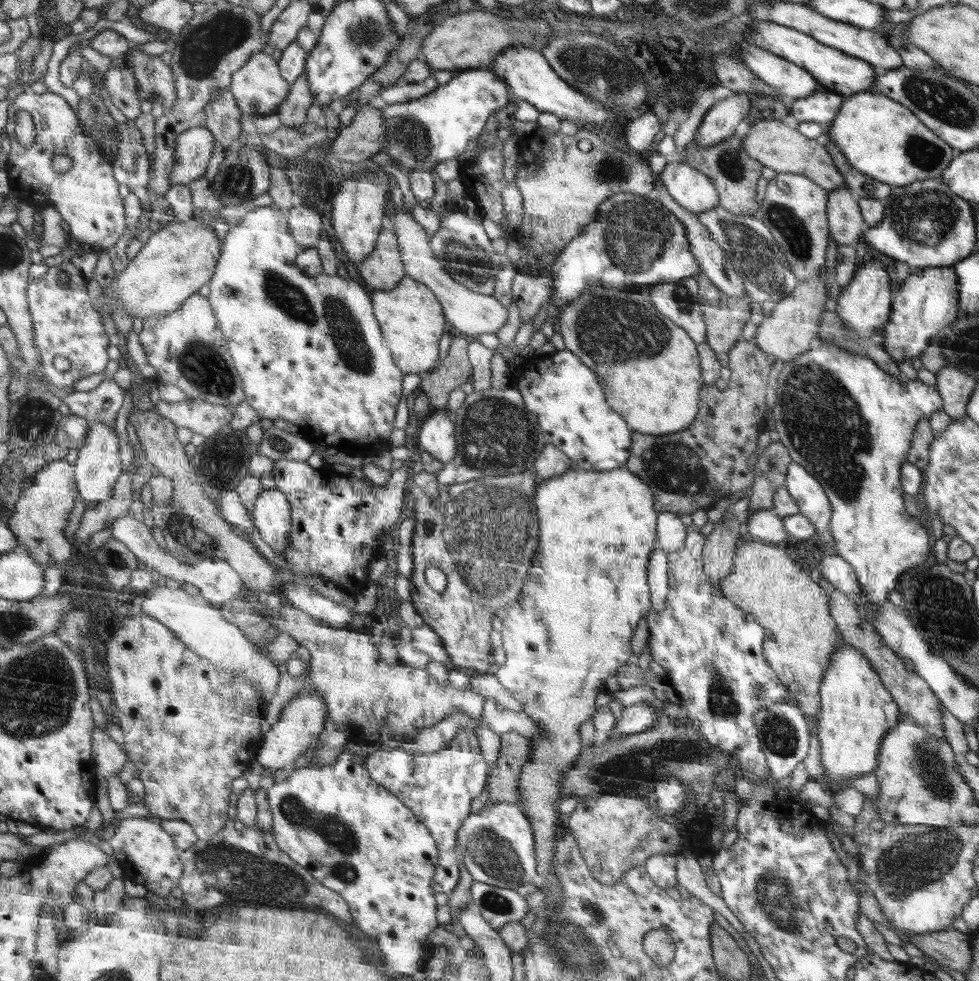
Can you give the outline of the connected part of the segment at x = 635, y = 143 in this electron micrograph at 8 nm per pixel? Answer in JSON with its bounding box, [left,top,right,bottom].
[623,111,661,152]

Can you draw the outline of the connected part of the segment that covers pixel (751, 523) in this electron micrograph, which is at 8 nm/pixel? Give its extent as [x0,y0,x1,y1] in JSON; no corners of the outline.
[745,510,788,544]

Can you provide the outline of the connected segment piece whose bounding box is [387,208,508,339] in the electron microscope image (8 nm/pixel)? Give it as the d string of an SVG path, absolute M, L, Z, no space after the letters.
M394 208L394 214L388 214L387 220L397 234L398 246L401 247L401 259L405 263L406 274L414 277L418 282L423 282L441 300L445 306L446 318L449 319L452 331L473 339L484 333L498 332L508 318L508 310L494 296L480 294L460 285L454 281L454 277L446 271L442 262L438 261L437 255L433 253L430 246L430 236L425 227L418 224L413 216L403 210Z

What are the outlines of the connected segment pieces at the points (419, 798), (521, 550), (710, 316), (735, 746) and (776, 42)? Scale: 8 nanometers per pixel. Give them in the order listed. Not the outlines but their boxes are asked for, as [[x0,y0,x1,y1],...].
[[365,729,488,895],[409,471,538,673],[694,270,751,366],[646,524,788,785],[744,19,879,98]]

